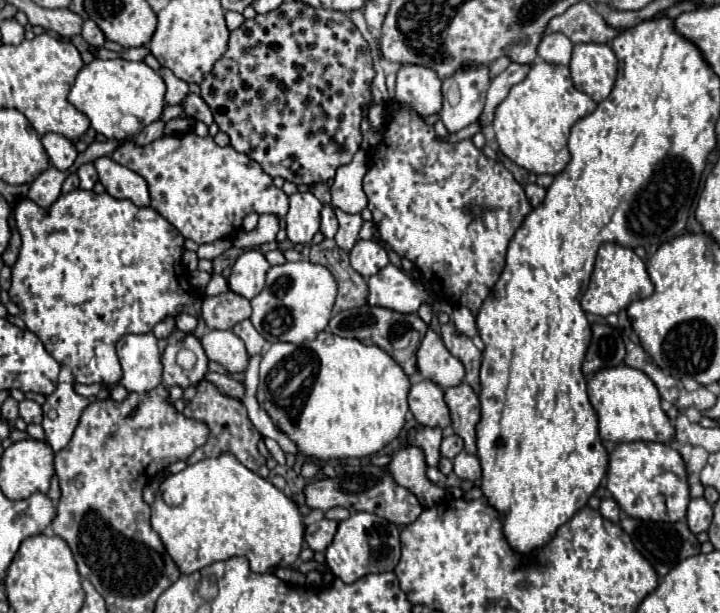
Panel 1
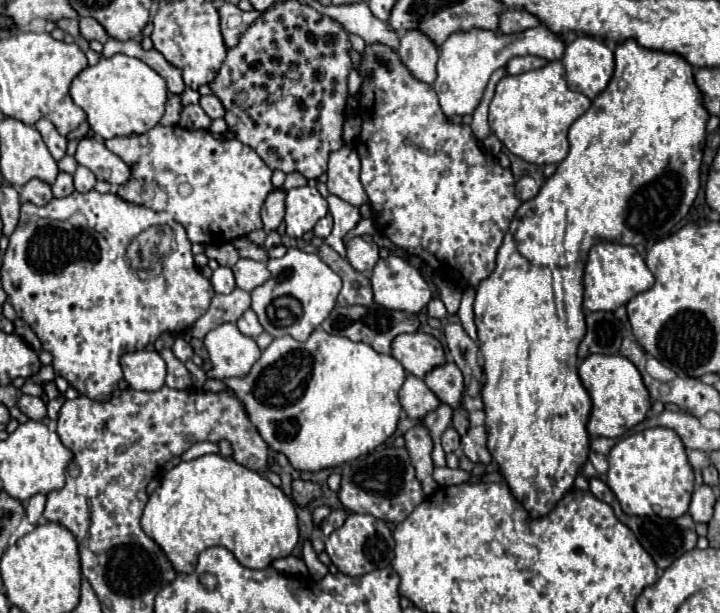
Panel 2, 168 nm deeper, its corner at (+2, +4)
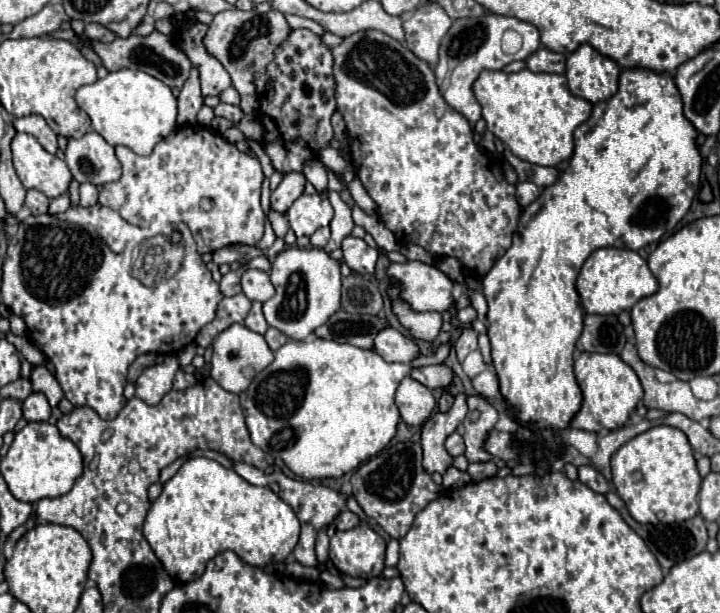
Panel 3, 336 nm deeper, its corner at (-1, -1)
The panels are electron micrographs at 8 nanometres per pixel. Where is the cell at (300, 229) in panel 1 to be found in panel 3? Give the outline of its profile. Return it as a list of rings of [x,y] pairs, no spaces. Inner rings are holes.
[[[326,192],[302,194],[288,210],[288,222],[296,236],[312,236],[332,220],[332,206]]]

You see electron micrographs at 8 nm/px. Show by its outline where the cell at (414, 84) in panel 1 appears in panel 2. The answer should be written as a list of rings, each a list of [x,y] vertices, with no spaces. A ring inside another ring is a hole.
[[[421,29],[403,33],[397,53],[401,55],[403,63],[409,67],[415,79],[425,83],[435,81],[435,65],[437,65],[439,51],[437,45]]]

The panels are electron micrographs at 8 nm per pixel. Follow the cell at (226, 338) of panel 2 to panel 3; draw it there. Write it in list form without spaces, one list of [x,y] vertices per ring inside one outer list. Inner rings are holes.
[[[232,324],[230,328],[226,328],[222,334],[218,334],[212,348],[214,348],[212,370],[210,370],[212,380],[218,382],[224,390],[234,392],[234,394],[244,392],[250,386],[252,378],[274,360],[274,354],[268,348],[264,336],[248,330],[244,324]]]

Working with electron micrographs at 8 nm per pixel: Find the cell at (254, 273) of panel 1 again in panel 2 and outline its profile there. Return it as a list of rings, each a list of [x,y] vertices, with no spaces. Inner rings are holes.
[[[239,259],[233,267],[235,281],[239,289],[253,291],[255,287],[263,285],[271,273],[267,273],[267,265],[263,261],[253,261],[253,259]]]

